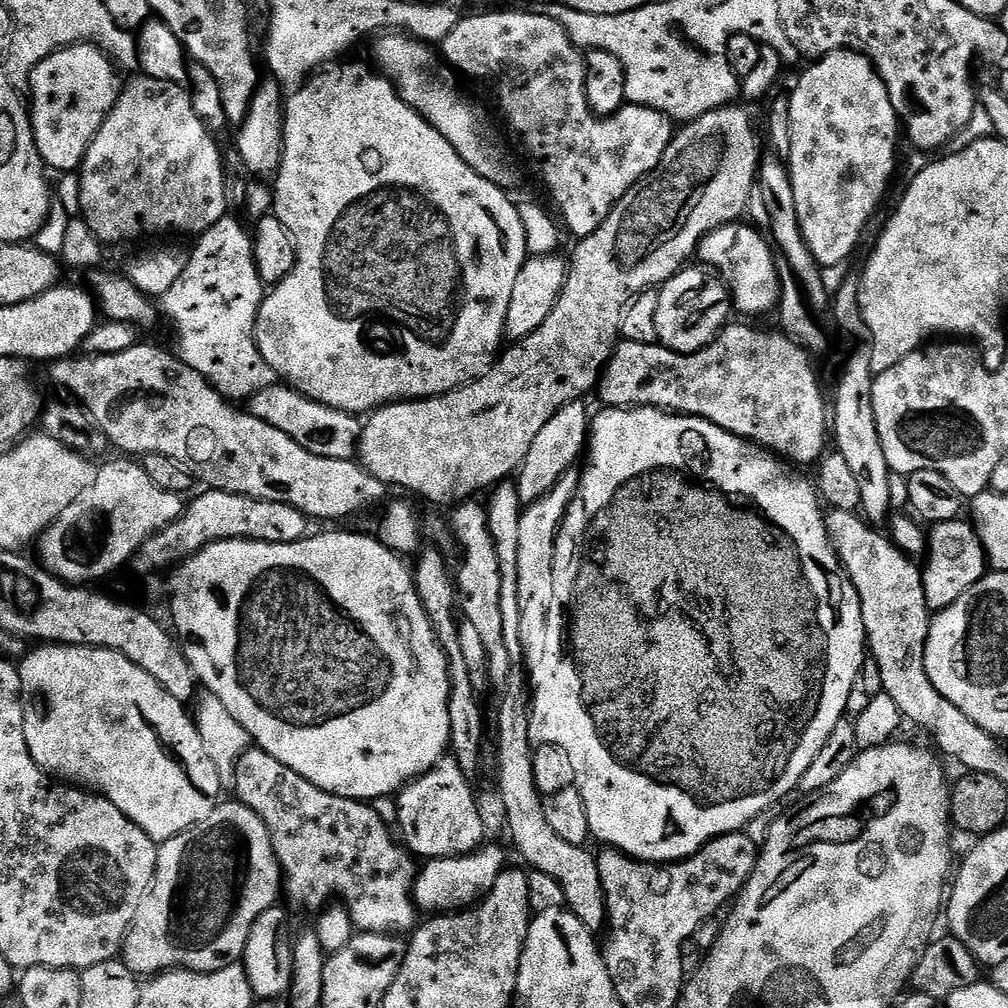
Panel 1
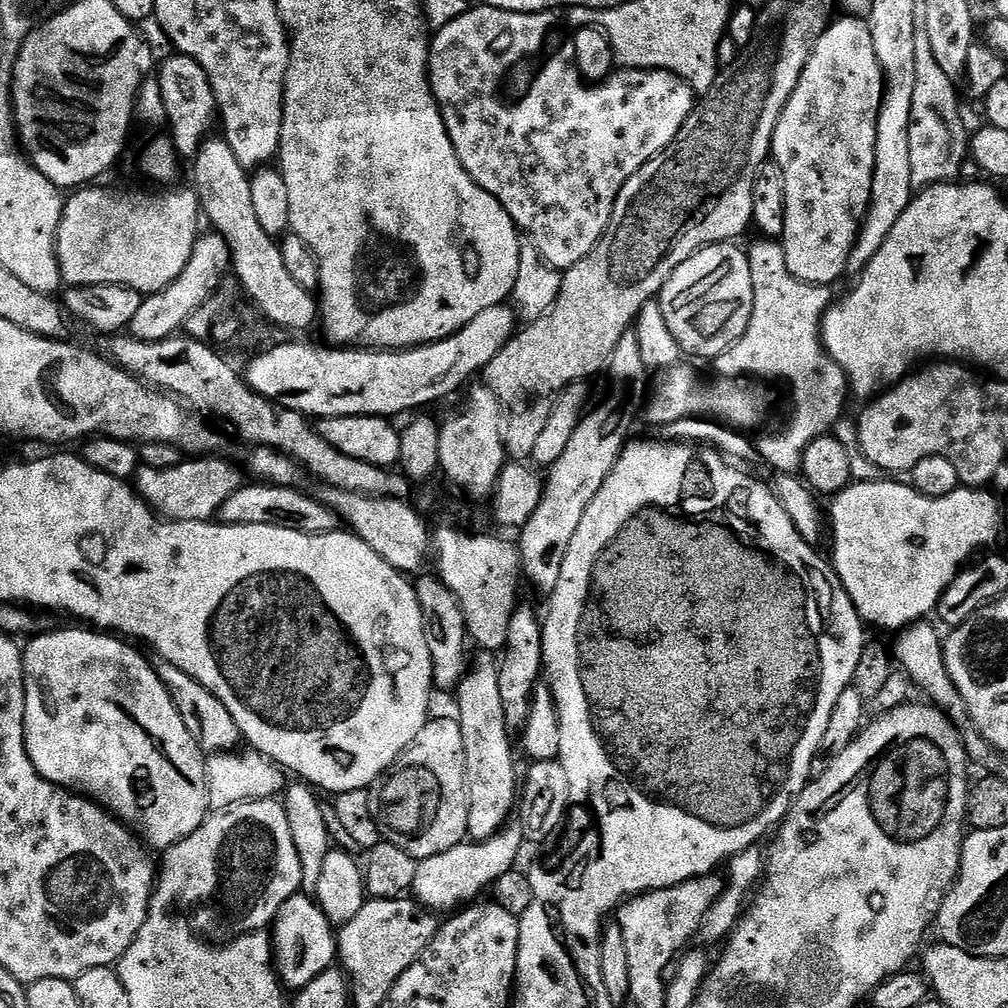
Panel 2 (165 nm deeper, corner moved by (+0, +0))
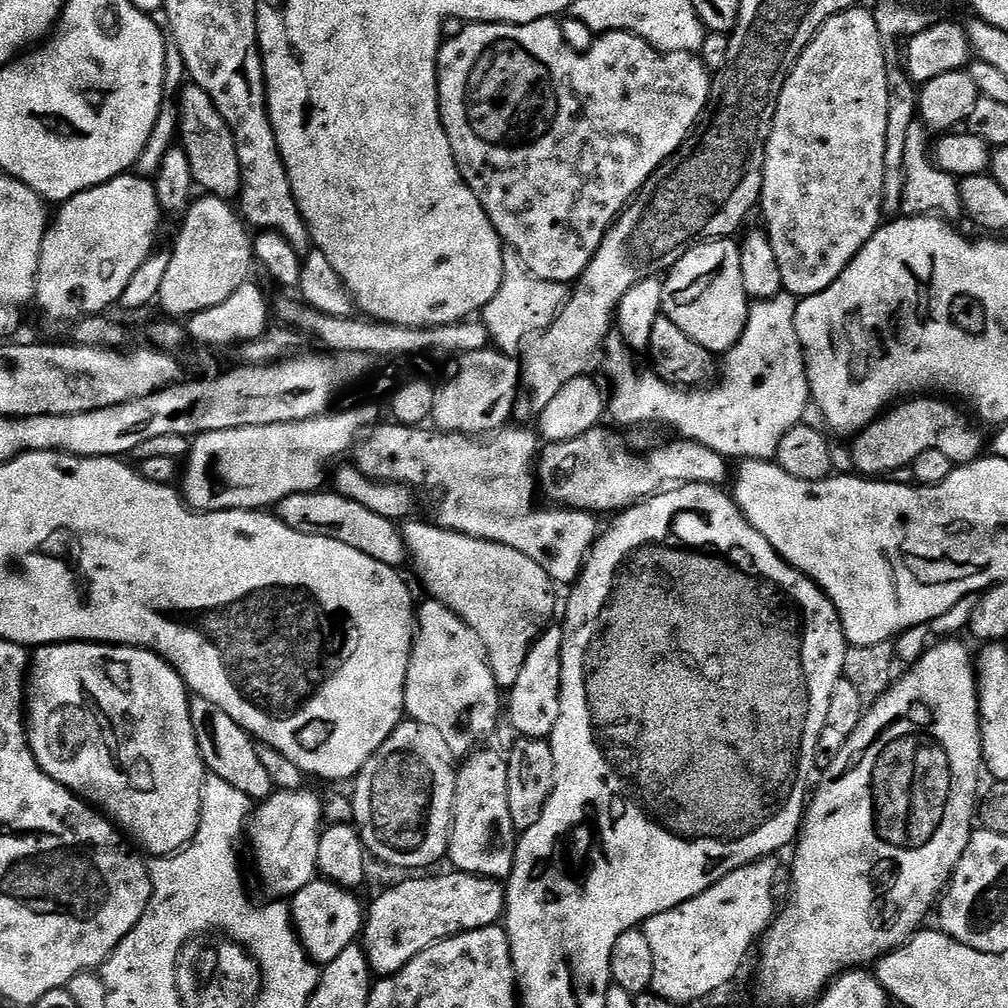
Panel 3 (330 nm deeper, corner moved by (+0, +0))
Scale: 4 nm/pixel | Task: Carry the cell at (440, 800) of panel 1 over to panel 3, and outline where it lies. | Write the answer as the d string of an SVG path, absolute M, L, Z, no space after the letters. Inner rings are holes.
M411 718L401 720L390 738L378 746L366 766L362 766L362 770L354 777L356 789L352 792L351 819L369 857L377 856L382 863L392 868L428 868L447 857L452 815L456 809L457 769L454 764L452 768L451 762L446 742L442 742L442 734Z

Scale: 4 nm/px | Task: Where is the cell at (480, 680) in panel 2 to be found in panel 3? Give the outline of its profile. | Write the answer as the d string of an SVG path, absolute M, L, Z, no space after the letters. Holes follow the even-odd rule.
M477 750L459 765L456 773L456 809L448 839L447 859L458 872L489 876L503 881L512 875L518 833L510 818L508 762L496 752Z

